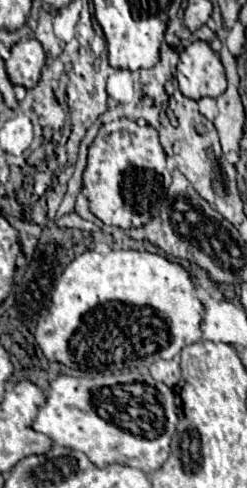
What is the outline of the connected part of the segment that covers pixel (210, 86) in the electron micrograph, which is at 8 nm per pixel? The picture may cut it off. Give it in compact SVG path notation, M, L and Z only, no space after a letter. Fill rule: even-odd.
M193 41L179 59L177 81L185 97L197 101L201 97L219 97L225 91L225 69L209 43Z

